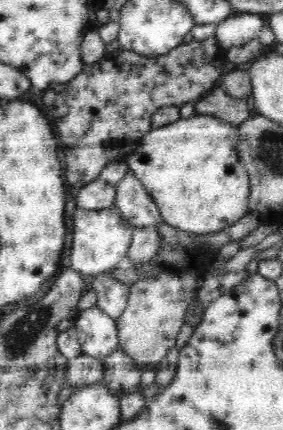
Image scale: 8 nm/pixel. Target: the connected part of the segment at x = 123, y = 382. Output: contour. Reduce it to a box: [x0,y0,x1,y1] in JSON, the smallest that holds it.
[103,347,143,397]

